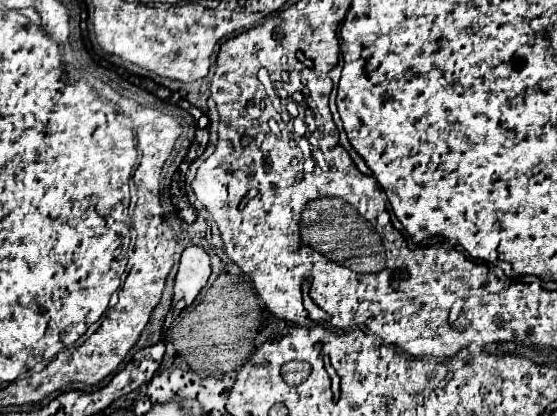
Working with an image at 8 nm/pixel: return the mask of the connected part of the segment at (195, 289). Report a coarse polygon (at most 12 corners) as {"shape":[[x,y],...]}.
{"shape":[[187,247],[175,277],[173,305],[193,305],[211,265],[205,249]]}

